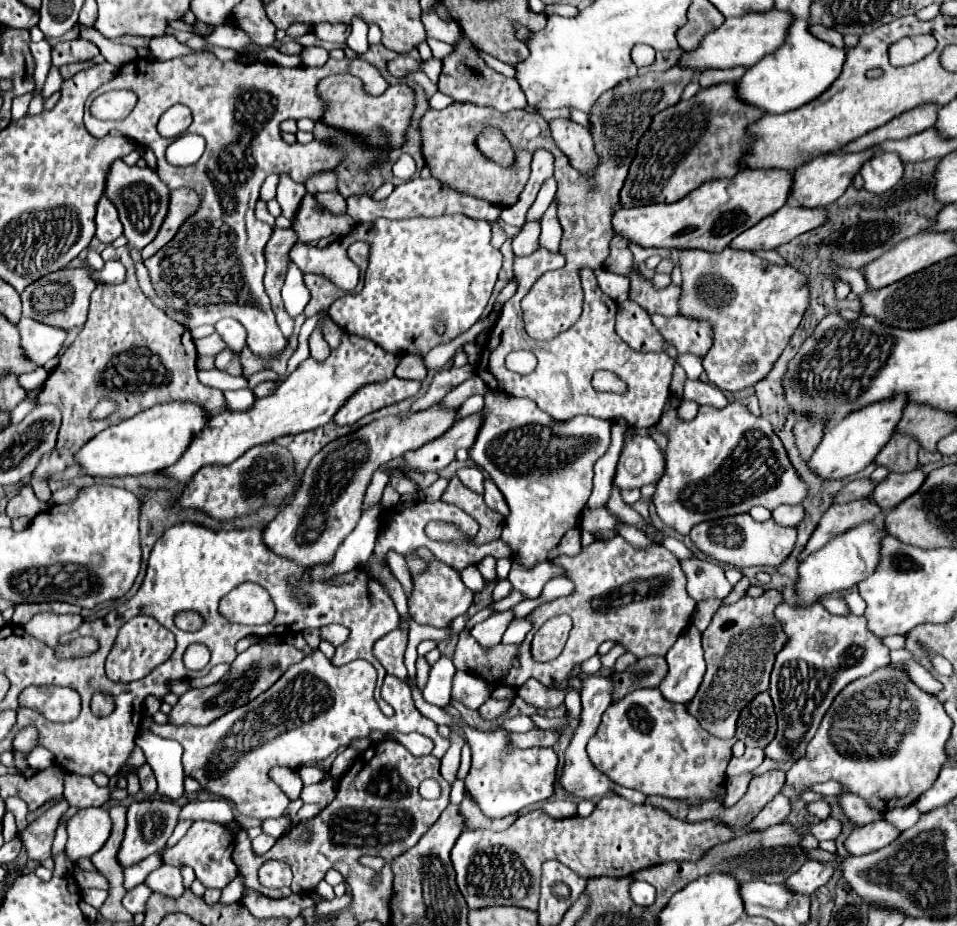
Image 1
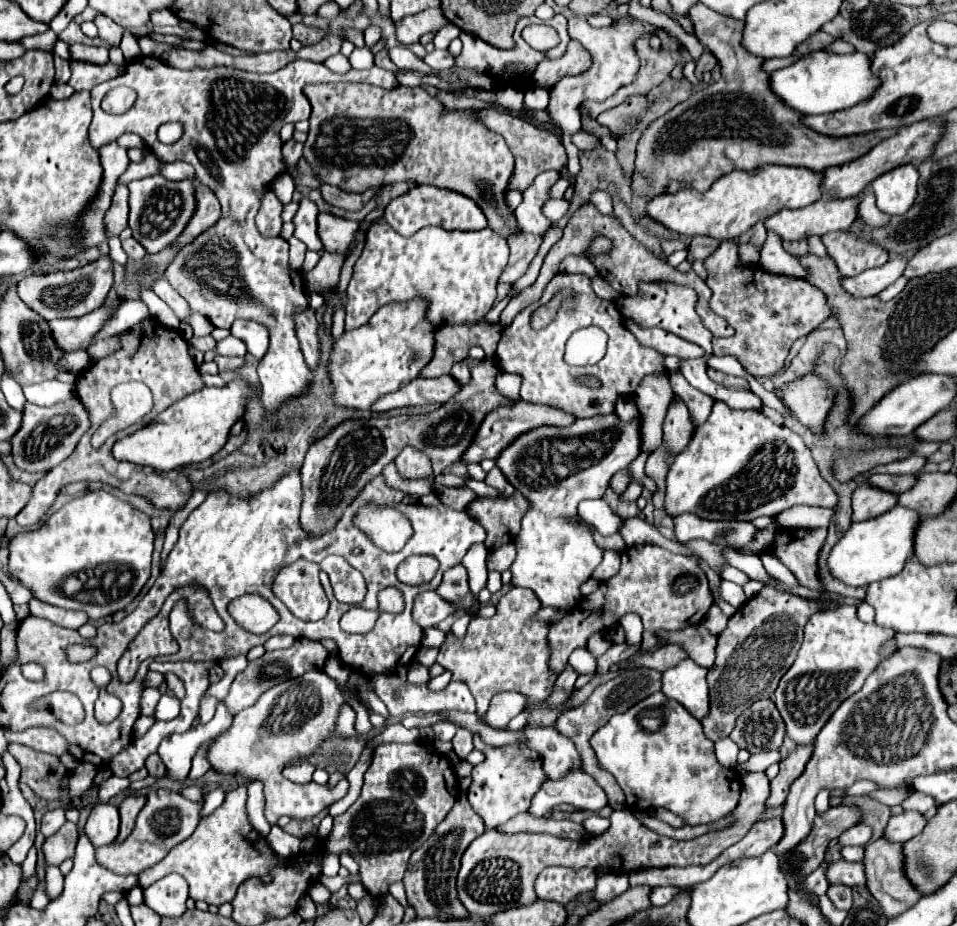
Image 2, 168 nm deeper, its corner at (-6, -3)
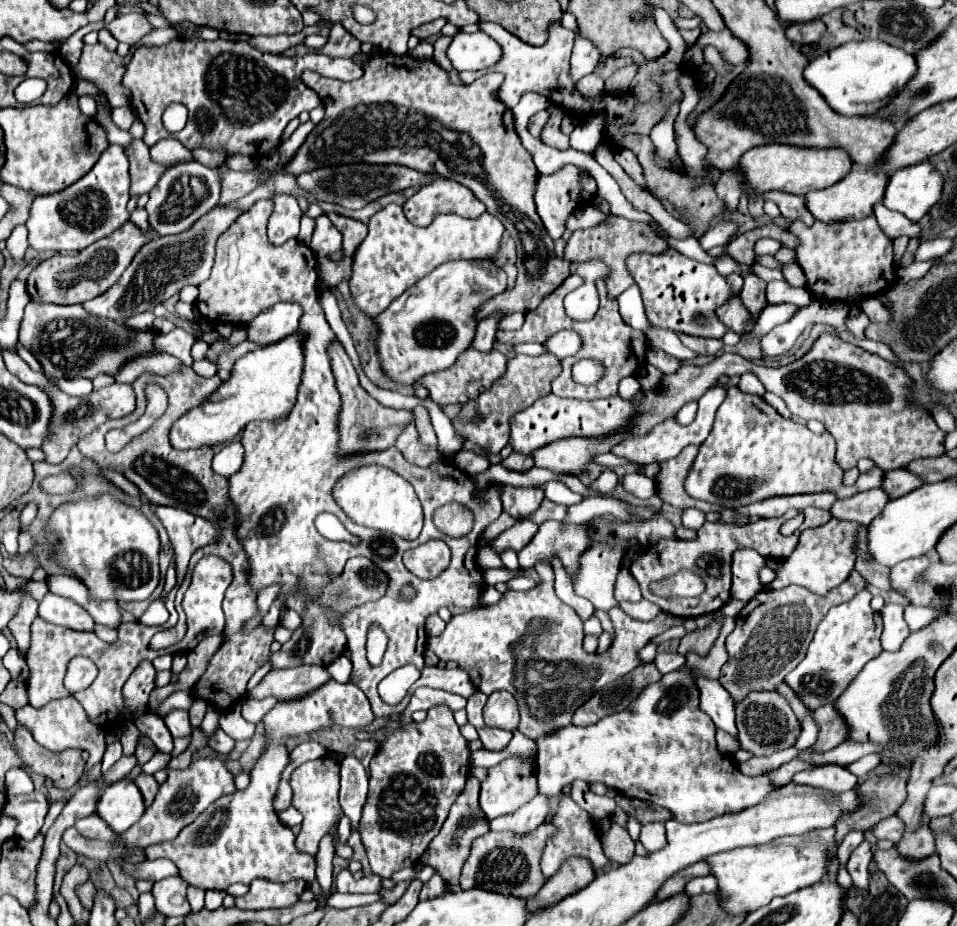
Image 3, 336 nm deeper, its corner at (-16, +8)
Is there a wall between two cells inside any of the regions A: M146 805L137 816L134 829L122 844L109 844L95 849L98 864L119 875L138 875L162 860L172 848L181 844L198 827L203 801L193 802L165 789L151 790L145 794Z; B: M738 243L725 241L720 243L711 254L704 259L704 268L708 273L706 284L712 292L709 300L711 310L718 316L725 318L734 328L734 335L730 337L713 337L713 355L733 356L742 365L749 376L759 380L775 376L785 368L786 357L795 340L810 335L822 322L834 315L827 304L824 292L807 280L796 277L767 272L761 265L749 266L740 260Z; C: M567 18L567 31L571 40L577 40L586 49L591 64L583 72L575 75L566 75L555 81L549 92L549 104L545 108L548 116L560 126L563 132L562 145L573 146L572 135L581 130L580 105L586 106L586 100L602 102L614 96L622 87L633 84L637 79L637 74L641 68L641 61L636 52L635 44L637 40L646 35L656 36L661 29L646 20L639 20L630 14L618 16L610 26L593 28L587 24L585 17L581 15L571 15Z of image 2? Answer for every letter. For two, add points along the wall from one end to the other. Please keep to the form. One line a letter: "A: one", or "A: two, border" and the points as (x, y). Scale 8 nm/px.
A: one
B: one
C: one

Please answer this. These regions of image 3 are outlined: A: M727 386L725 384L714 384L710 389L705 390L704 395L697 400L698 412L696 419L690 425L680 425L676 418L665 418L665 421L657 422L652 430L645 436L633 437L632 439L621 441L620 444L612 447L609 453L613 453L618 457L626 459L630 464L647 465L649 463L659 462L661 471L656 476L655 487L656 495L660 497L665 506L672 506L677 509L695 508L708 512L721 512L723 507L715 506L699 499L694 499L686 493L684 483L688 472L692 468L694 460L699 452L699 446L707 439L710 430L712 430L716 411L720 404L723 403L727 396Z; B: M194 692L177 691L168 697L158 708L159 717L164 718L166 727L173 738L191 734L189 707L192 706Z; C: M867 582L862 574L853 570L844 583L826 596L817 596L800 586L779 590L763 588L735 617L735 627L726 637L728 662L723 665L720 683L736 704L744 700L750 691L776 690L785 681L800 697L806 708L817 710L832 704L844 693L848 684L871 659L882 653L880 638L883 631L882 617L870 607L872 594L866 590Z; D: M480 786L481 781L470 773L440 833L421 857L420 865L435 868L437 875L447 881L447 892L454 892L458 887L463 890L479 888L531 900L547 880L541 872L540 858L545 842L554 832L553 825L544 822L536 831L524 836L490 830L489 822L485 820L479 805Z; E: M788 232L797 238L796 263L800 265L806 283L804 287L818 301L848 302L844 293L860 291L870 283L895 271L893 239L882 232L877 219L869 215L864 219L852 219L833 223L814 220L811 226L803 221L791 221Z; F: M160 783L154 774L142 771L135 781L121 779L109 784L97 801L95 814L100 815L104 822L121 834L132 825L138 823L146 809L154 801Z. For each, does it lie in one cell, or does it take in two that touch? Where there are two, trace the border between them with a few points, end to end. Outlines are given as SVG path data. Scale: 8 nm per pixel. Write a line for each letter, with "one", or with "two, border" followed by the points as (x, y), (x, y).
A: two, border (698, 446), (695, 444), (687, 445), (678, 454), (659, 462)
B: two, border (188, 710), (182, 707), (175, 707), (164, 717)
C: two, border (865, 590), (836, 604), (825, 614), (817, 624), (802, 660), (785, 680)
D: two, border (490, 830), (478, 836), (471, 843), (460, 870), (458, 886)
E: one
F: two, border (135, 781), (141, 794), (146, 807)

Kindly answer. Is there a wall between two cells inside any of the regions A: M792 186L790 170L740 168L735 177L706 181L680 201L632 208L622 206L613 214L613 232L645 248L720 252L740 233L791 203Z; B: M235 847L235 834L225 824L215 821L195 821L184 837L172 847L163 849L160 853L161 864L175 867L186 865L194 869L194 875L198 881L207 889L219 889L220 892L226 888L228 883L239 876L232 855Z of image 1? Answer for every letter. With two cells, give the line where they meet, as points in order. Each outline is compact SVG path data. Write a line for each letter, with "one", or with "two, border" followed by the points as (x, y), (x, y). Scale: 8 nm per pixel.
A: one
B: one

